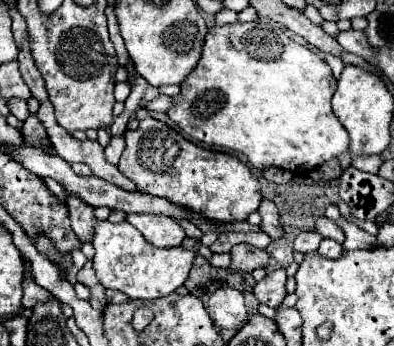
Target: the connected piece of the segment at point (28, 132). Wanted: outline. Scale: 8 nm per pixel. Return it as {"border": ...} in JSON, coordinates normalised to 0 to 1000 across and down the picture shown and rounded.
{"border":[[[74,332],[58,355],[58,413],[74,419],[74,425],[94,425],[104,436],[135,436],[135,413],[124,408],[124,390],[114,384],[114,367],[104,361],[99,338],[94,332]]]}

